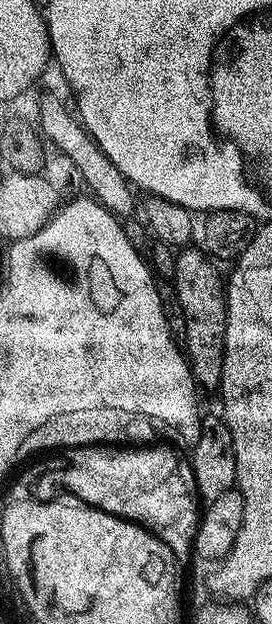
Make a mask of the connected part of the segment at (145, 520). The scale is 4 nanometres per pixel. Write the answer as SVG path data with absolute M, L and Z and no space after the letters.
M79 448L73 454L75 457L71 459L70 466L62 474L59 472L57 477L59 483L71 493L71 498L91 509L102 509L114 517L122 517L142 526L170 548L175 561L185 563L194 553L200 498L184 472L183 458L181 461L172 450L160 448Z

